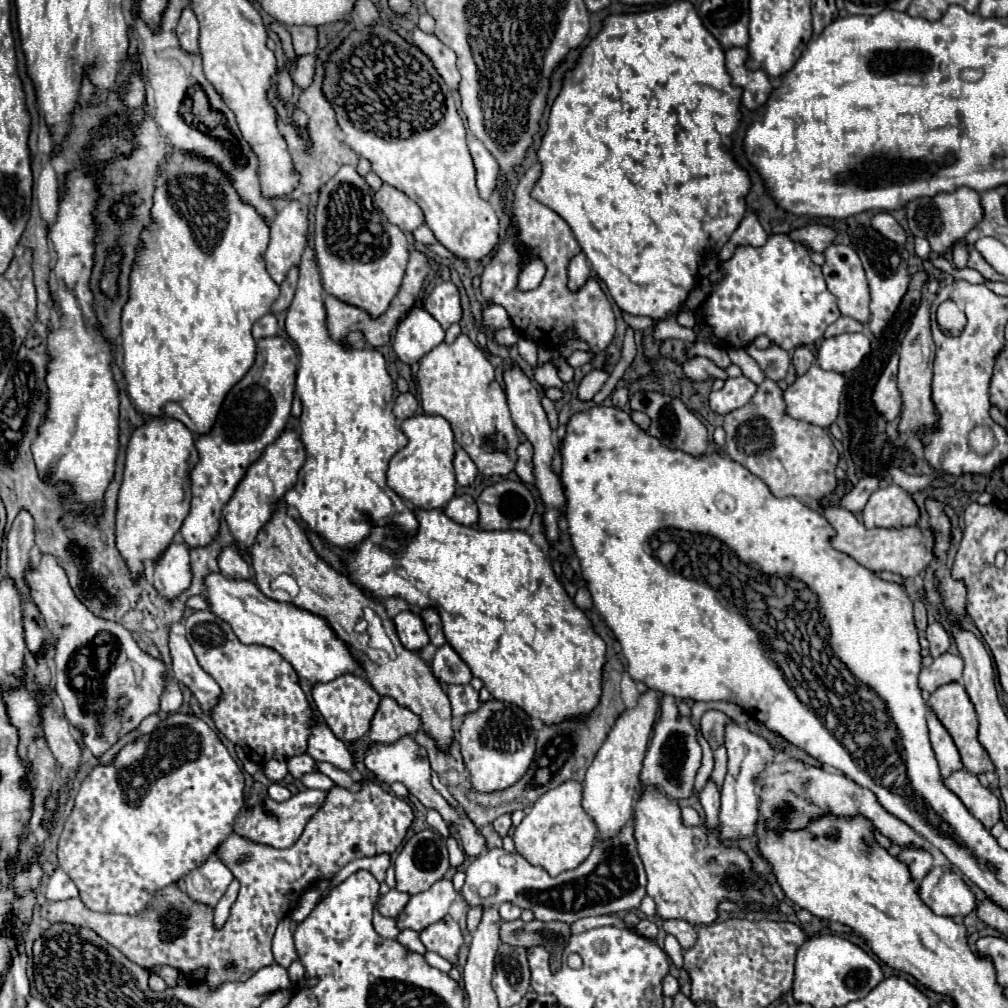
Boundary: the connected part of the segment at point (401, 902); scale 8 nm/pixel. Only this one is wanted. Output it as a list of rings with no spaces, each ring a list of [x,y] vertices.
[[[390,890],[386,896],[382,896],[378,900],[378,910],[380,910],[382,916],[396,918],[404,910],[408,900],[410,900],[410,894],[404,894],[404,892],[398,892],[398,890]]]

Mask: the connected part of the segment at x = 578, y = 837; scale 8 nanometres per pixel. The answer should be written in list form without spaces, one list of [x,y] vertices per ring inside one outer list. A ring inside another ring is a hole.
[[[568,780],[558,788],[542,794],[524,816],[524,820],[514,828],[516,852],[524,856],[530,864],[542,866],[550,876],[578,868],[592,852],[596,840],[596,826],[588,820],[582,808],[582,784]]]

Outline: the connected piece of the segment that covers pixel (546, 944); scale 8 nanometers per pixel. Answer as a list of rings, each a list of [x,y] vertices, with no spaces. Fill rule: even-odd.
[[[500,920],[500,940],[510,946],[534,948],[542,946],[550,952],[550,956],[560,956],[570,940],[570,924],[564,922],[542,922],[542,920]]]

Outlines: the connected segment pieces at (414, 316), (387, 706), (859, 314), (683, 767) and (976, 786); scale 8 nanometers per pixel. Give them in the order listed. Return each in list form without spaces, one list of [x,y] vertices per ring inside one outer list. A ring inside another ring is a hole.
[[[412,308],[412,312],[398,324],[392,348],[402,362],[414,364],[440,342],[444,342],[440,322],[424,308]]]
[[[384,696],[372,718],[370,740],[382,742],[382,744],[392,744],[400,736],[414,734],[420,726],[422,726],[422,722],[420,722],[418,714],[414,714],[406,706],[400,706],[394,698]]]
[[[830,244],[824,250],[826,262],[822,264],[824,280],[828,290],[836,296],[838,310],[844,316],[868,324],[870,320],[870,294],[864,268],[858,254],[844,244]]]
[[[672,696],[662,698],[662,718],[654,728],[654,738],[648,746],[644,768],[640,774],[642,784],[656,784],[660,792],[672,796],[672,800],[688,798],[694,794],[694,776],[702,762],[702,748],[696,740],[696,730],[690,718],[678,714],[678,704]]]
[[[968,770],[952,772],[952,776],[944,778],[944,786],[962,800],[968,812],[980,820],[986,830],[1000,820],[1000,800],[978,782],[976,774]]]

